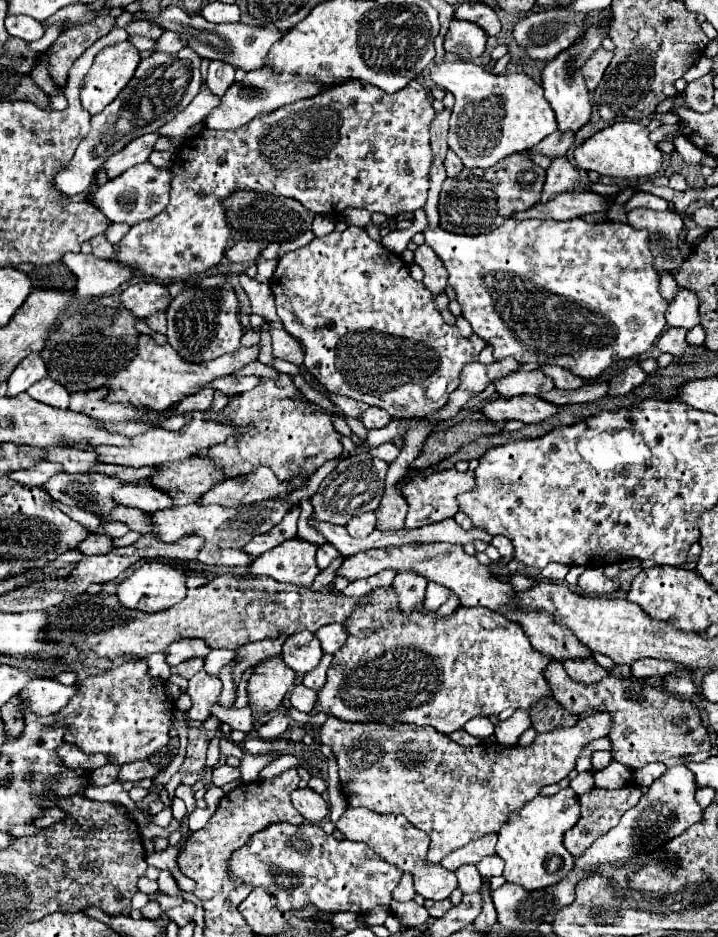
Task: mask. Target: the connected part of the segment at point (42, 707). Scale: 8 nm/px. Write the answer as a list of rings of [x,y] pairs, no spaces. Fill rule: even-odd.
[[[34,678],[30,680],[18,694],[20,702],[20,714],[32,712],[36,716],[50,716],[64,708],[64,704],[76,694],[76,684],[74,686],[64,686],[56,680],[46,680],[46,678]]]

